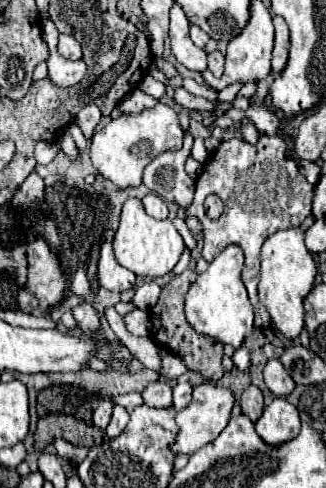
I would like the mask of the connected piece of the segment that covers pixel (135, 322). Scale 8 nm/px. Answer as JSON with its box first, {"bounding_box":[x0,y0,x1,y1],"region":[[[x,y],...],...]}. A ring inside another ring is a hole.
{"bounding_box":[125,310,151,336],"region":[[[133,310],[131,314],[125,316],[125,324],[127,324],[127,330],[135,336],[149,336],[149,328],[151,328],[151,322],[149,322],[149,314],[143,312],[143,310]]]}

